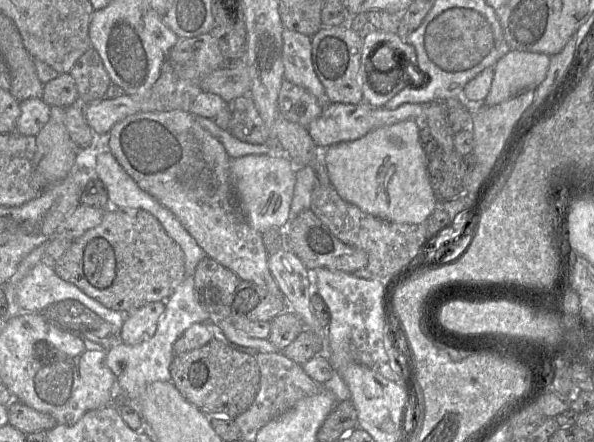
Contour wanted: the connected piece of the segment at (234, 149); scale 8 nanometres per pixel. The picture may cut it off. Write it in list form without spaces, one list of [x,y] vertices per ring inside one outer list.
[[[195,115],[197,122],[211,135],[217,138],[225,147],[230,158],[238,158],[245,155],[280,155],[272,151],[269,140],[265,144],[250,144],[242,142],[234,137],[229,130],[220,128],[213,119]]]

